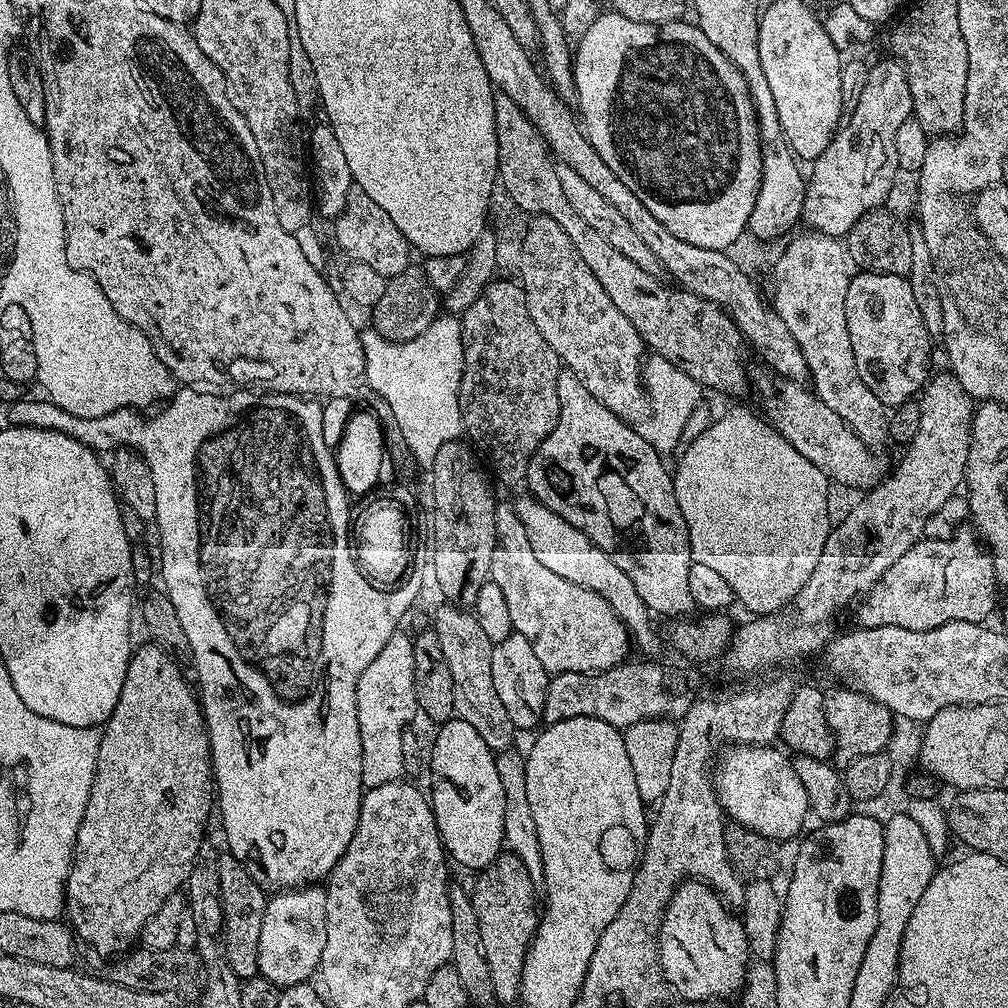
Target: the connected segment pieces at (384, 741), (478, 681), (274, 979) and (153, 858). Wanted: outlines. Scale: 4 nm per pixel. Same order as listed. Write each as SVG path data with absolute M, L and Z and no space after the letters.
M388 648L388 652L378 654L378 658L374 658L374 662L370 662L372 668L366 666L368 676L358 678L356 709L358 710L358 726L362 738L362 782L365 789L386 786L404 776L406 757L403 755L402 736L411 725L408 724L412 720L411 712L415 713L417 706L416 697L412 695L414 672L408 672L408 664L404 664L404 656L400 656L400 652L404 652L404 648Z
M447 602L441 605L436 612L434 631L438 634L442 654L446 654L450 675L454 677L456 716L470 722L470 726L482 734L486 746L490 746L492 752L507 752L513 747L512 735L517 735L518 730L510 722L510 714L506 714L506 706L502 706L498 690L494 690L494 674L490 674L493 646L490 638L486 638L482 626L478 626L475 615L467 607Z
M305 886L281 890L268 901L268 909L262 918L262 938L258 938L259 975L283 990L311 981L317 975L322 949L326 946L326 891L320 886Z
M145 642L141 648L139 645L133 651L128 663L126 682L122 686L118 706L114 706L114 714L102 725L94 782L90 786L90 798L86 802L84 817L78 826L76 855L72 858L72 869L68 872L68 885L64 887L67 923L73 933L83 943L85 940L100 956L118 955L119 957L127 953L140 940L140 932L146 926L146 922L150 922L150 918L158 914L158 906L162 906L162 902L166 902L170 894L181 891L187 885L192 864L200 855L200 849L205 843L204 827L208 824L208 815L211 812L213 815L214 812L214 773L212 771L212 748L208 745L208 725L204 722L204 710L193 685L192 688L188 685L187 678L180 673L180 668L176 664L179 663L158 645L151 642Z

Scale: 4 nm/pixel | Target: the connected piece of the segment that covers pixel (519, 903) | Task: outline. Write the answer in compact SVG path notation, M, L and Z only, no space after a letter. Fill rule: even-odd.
M507 850L501 851L490 866L479 869L476 889L471 889L474 914L478 914L478 930L482 934L482 954L486 958L486 966L490 966L490 982L494 982L493 997L504 1004L516 1004L520 999L520 983L522 982L522 966L526 962L526 954L530 942L536 933L538 923L538 884L532 881L532 872L524 865L523 855Z

